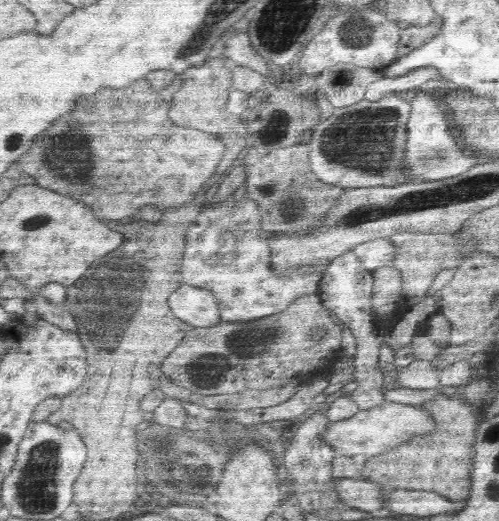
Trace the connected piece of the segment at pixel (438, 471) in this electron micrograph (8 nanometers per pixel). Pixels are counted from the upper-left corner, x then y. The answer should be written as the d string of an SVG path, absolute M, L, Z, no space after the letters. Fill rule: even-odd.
M439 396L436 400L425 402L419 408L429 411L429 415L435 419L435 432L431 432L429 436L413 438L411 442L393 450L383 451L373 458L369 457L360 470L361 476L382 485L387 491L429 491L453 502L465 503L471 490L471 458L477 426L481 422L477 406L459 399Z

